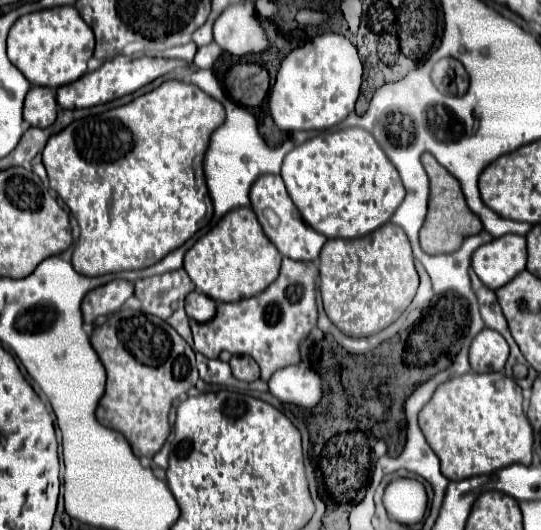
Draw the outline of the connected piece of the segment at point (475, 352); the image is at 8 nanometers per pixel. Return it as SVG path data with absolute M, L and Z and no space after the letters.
M485 328L473 338L469 350L469 362L473 372L501 372L507 358L509 344L499 332Z

